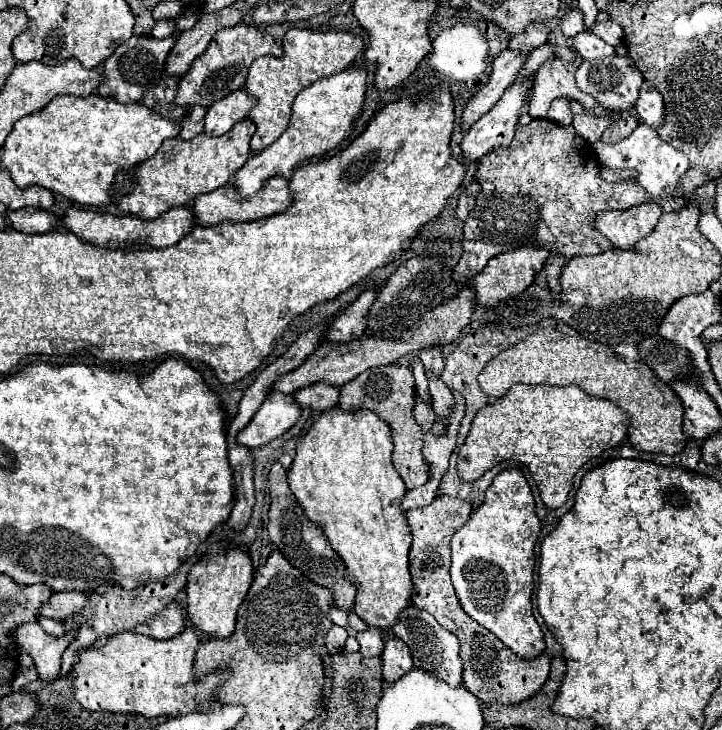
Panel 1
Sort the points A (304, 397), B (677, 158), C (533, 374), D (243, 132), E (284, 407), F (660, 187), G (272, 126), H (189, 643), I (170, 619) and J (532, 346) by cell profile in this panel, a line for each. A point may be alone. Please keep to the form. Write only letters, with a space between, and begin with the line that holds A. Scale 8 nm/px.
A
B F
C J
D
E
G
H
I

